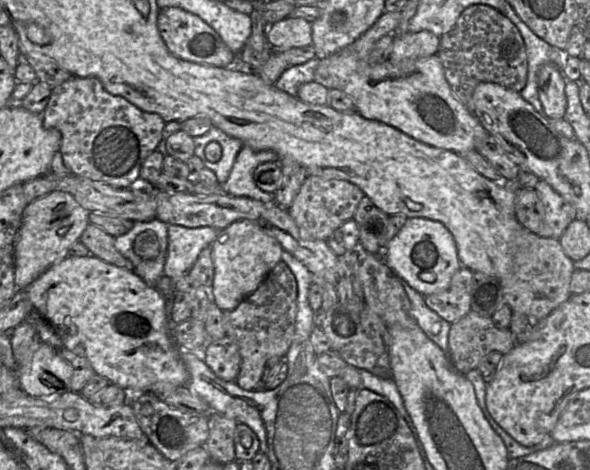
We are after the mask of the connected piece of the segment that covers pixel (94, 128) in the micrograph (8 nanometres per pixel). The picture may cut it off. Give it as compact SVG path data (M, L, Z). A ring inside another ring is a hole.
M72 76L62 84L53 87L41 116L45 128L55 128L61 133L60 152L69 171L113 188L135 187L140 183L142 163L157 150L165 126L164 120L158 114L142 111L125 98L108 93L95 77Z

